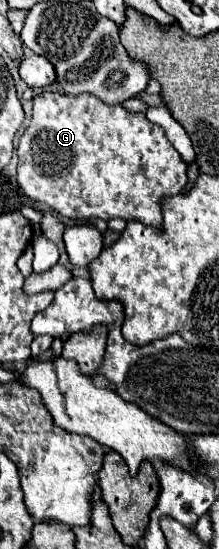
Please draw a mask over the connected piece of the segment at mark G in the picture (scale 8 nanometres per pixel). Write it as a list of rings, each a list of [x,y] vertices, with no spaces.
[[[43,92],[33,100],[33,116],[17,152],[17,182],[21,192],[35,202],[49,206],[53,212],[69,220],[139,220],[141,224],[161,228],[161,206],[167,196],[177,196],[187,184],[187,168],[179,152],[171,146],[161,126],[149,122],[141,112],[127,112],[121,104],[105,104],[93,94],[67,96],[59,92]]]

